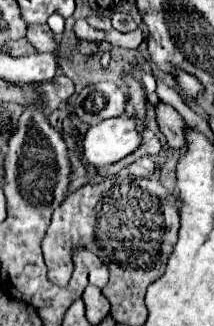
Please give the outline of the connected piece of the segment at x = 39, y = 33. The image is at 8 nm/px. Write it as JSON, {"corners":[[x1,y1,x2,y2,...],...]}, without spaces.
{"corners":[[47,24,29,25,26,38,38,52,53,52,57,46,55,36]]}

